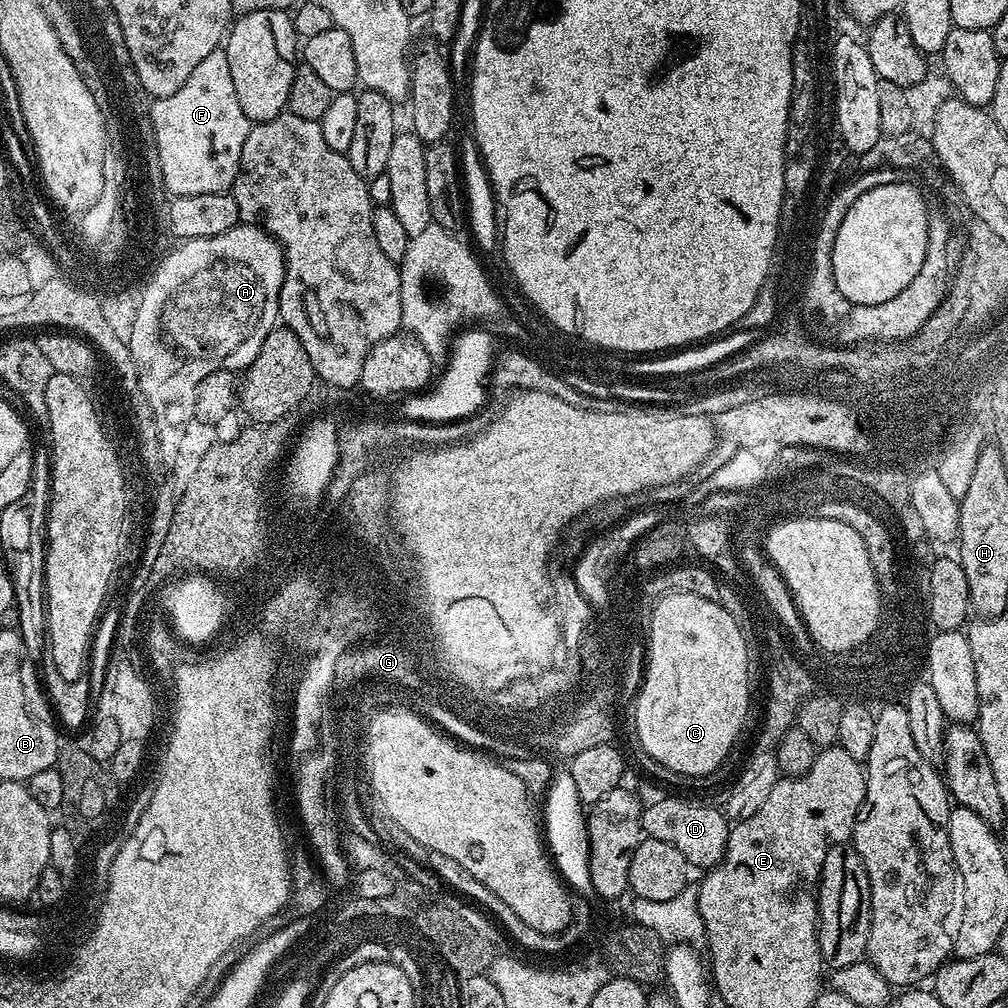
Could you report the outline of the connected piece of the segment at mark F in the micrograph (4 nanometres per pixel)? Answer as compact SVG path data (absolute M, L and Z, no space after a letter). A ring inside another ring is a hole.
M227 51L211 52L202 62L198 62L198 66L194 66L194 74L190 74L190 78L186 78L184 85L174 90L174 94L153 99L150 105L165 189L169 193L172 191L173 197L228 192L240 169L242 142L246 142L246 134L251 130L253 121L248 120L246 114L242 114L242 106L238 106Z

